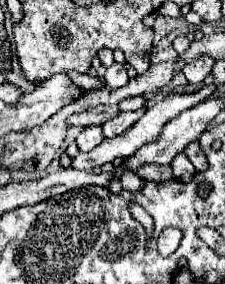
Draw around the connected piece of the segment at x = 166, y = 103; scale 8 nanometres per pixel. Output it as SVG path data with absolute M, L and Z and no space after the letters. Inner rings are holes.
M204 86L202 90L198 90L198 92L194 92L194 94L168 94L166 98L162 98L160 102L156 102L152 108L148 108L148 110L144 112L144 116L142 116L130 130L126 130L124 134L120 134L120 136L116 136L116 138L106 138L106 140L102 140L102 144L98 144L94 150L90 150L90 152L86 152L86 154L84 154L84 152L78 152L78 154L72 158L72 168L90 172L90 170L94 170L94 168L100 166L100 164L114 162L116 158L130 158L138 148L142 148L142 146L148 144L148 142L154 142L166 122L170 122L170 120L172 120L174 116L178 116L180 112L196 106L198 102L202 102L202 100L206 100L206 98L208 98L208 86Z

